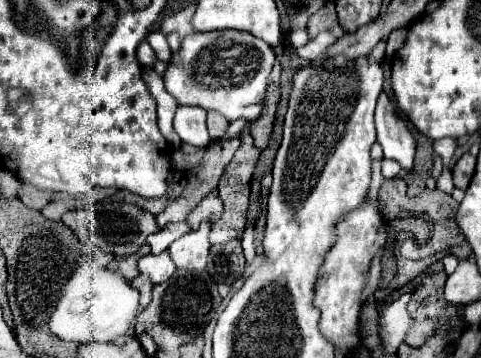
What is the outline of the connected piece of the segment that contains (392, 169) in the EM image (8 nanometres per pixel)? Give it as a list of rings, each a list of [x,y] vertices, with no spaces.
[[[382,159],[382,175],[384,175],[386,181],[396,179],[398,173],[400,173],[400,169],[402,169],[402,167],[400,167],[398,161],[394,161],[394,159]]]

